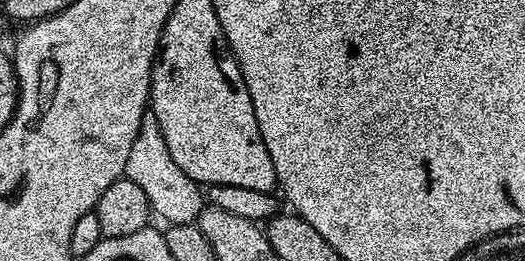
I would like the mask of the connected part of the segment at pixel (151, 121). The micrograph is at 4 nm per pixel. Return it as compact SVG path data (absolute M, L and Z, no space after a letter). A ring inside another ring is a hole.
M147 114L140 122L140 130L136 134L136 142L132 142L132 150L128 150L125 179L136 182L144 194L148 194L151 213L167 225L192 224L204 207L204 192L197 182L188 178L176 162L172 162L172 154L168 154L168 145L164 142L164 134L160 134L160 126L152 114Z

